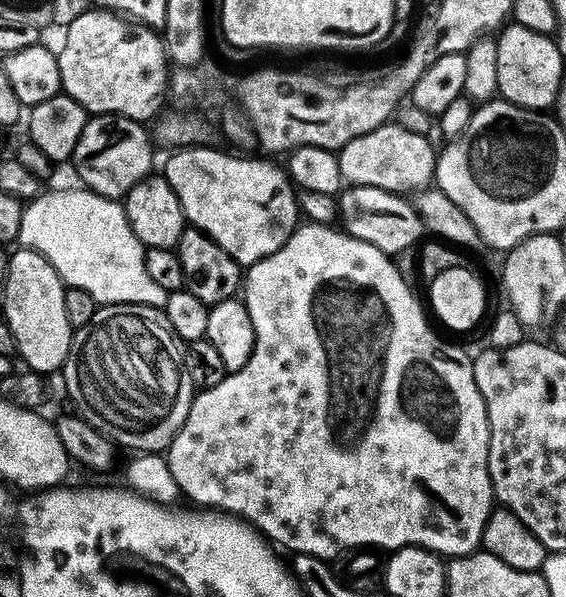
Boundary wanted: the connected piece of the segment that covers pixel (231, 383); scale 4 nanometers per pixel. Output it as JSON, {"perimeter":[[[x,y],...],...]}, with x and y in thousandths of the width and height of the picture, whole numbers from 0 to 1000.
{"perimeter":[[[532,374],[484,425],[454,442],[436,444],[429,457],[428,501],[449,546],[449,586],[428,620],[401,625],[385,647],[341,662],[329,707],[293,754],[297,784],[313,819],[346,843],[341,846],[394,854],[429,868],[482,913],[511,918],[516,928],[581,935],[597,930],[606,918],[636,921],[645,915],[664,921],[733,915],[784,935],[825,931],[843,923],[855,901],[862,863],[873,849],[873,826],[862,792],[866,714],[859,673],[852,673],[852,660],[837,640],[830,596],[809,578],[790,576],[770,564],[769,553],[749,531],[751,511],[735,504],[726,479],[714,471],[687,424],[668,419],[668,412],[654,405],[617,395],[613,387],[592,389],[592,380],[576,375],[539,374]]]}

